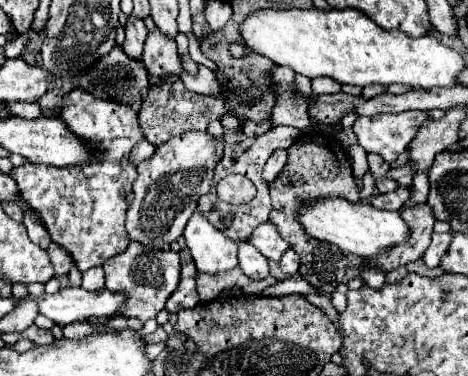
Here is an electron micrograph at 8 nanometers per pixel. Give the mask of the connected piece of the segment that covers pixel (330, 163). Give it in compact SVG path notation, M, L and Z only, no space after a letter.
M292 146L290 150L292 150L292 156L288 156L284 170L278 174L278 184L270 186L270 196L272 196L270 222L278 228L280 236L290 244L290 248L296 250L296 254L300 256L302 262L300 262L298 274L310 286L330 296L336 290L336 286L342 284L342 278L346 274L346 256L338 252L338 248L310 238L302 230L302 224L296 222L294 216L302 200L312 200L312 198L322 198L322 196L342 196L350 202L358 202L360 190L356 188L352 166L346 160L346 156L338 156L338 152L334 150L306 150L306 146L296 146L296 148Z

